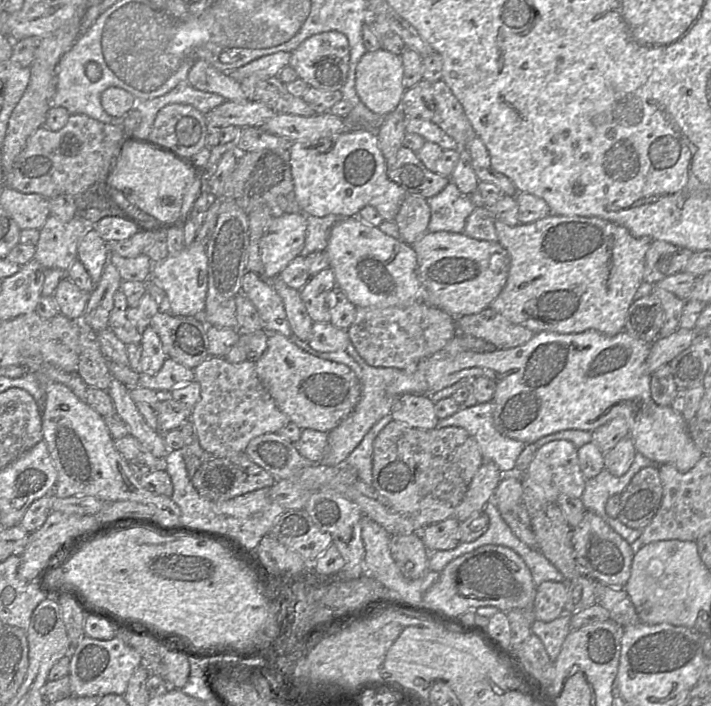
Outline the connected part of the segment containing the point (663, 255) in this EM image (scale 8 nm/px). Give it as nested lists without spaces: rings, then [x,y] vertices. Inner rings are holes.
[[[652,240],[645,256],[644,282],[655,284],[668,276],[684,272],[692,254],[690,249]]]

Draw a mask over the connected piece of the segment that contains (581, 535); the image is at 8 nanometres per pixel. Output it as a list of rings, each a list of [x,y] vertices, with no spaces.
[[[586,511],[582,521],[572,529],[572,545],[577,569],[582,576],[612,588],[624,588],[633,562],[635,547],[629,545],[601,517]]]

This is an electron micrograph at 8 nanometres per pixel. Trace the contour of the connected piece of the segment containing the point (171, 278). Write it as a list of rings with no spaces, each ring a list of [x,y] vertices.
[[[194,241],[179,253],[153,263],[151,279],[166,293],[166,307],[175,316],[194,316],[205,309],[208,289],[208,259],[205,245]]]

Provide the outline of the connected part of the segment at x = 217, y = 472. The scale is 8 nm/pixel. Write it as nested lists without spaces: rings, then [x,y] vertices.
[[[190,419],[179,429],[183,436],[182,453],[189,479],[202,497],[214,502],[223,502],[258,489],[270,488],[275,484],[274,477],[255,464],[245,452],[226,457],[217,457],[206,452],[199,443],[197,431]]]

